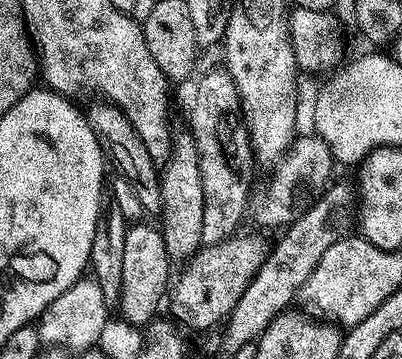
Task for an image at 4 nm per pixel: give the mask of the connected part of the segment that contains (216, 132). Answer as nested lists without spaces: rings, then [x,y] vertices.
[[[220,65],[213,71],[208,71],[200,80],[197,78],[196,92],[192,95],[192,112],[188,115],[188,123],[192,140],[198,149],[198,165],[202,173],[202,244],[211,245],[220,243],[224,239],[231,239],[237,234],[240,221],[245,219],[246,210],[250,205],[250,192],[252,187],[252,142],[248,140],[248,132],[242,122],[240,110],[240,94],[230,73]]]

